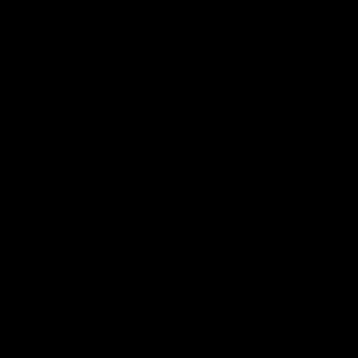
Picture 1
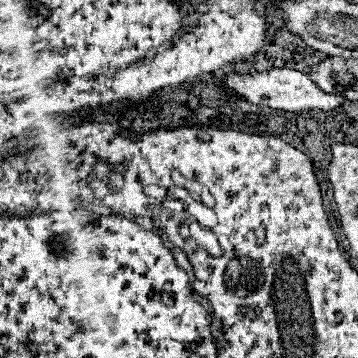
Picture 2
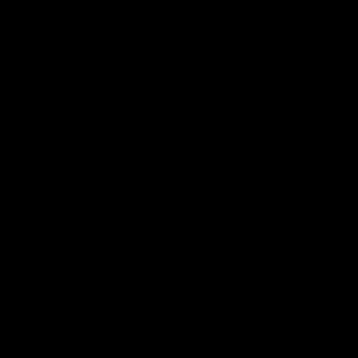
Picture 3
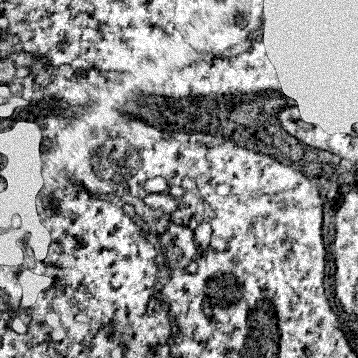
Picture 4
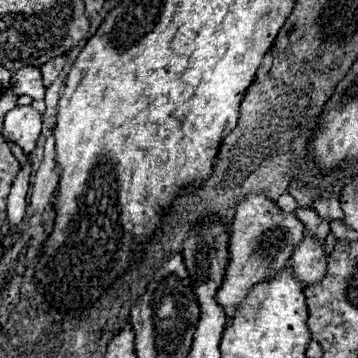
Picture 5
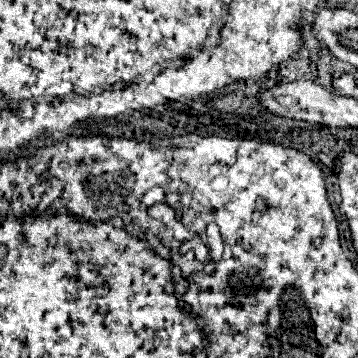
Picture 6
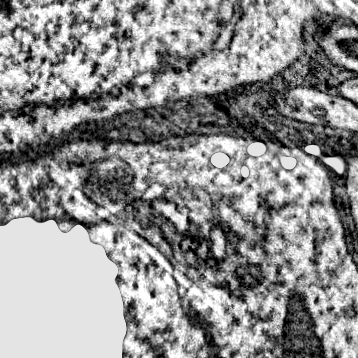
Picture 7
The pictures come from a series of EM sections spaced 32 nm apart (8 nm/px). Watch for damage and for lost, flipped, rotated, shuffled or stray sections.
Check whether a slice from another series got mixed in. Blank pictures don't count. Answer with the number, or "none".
5

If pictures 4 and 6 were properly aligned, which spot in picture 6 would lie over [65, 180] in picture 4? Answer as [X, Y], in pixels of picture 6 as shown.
[66, 216]

